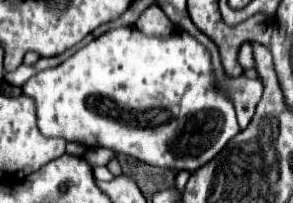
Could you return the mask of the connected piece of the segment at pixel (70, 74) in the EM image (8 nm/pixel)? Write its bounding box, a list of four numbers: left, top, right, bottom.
[21,25,239,173]

